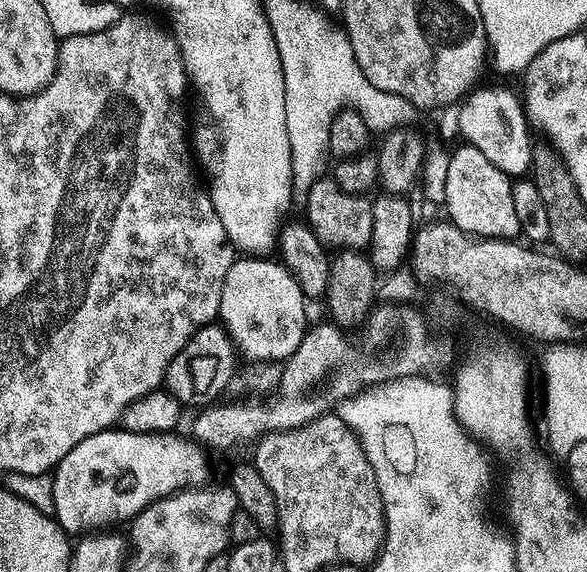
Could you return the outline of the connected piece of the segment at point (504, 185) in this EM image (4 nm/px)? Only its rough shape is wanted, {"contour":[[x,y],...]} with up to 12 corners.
{"contour":[[478,148],[448,154],[443,209],[470,236],[520,234],[513,179]]}

